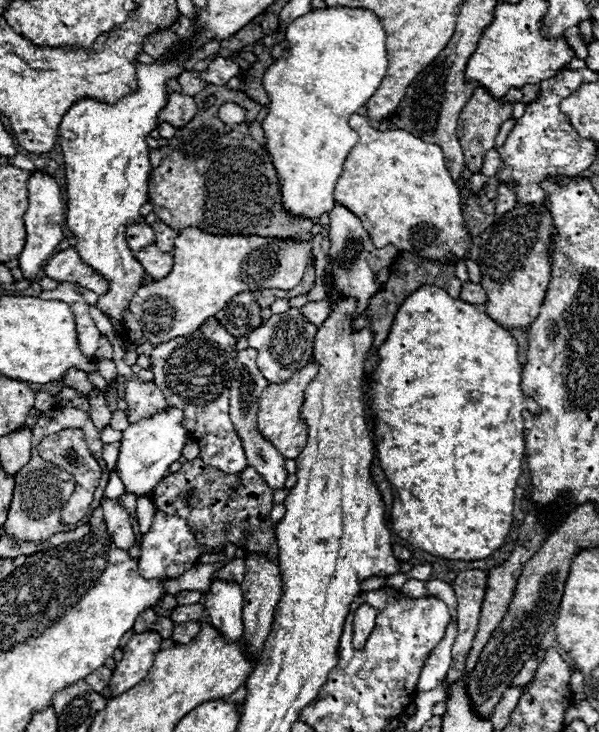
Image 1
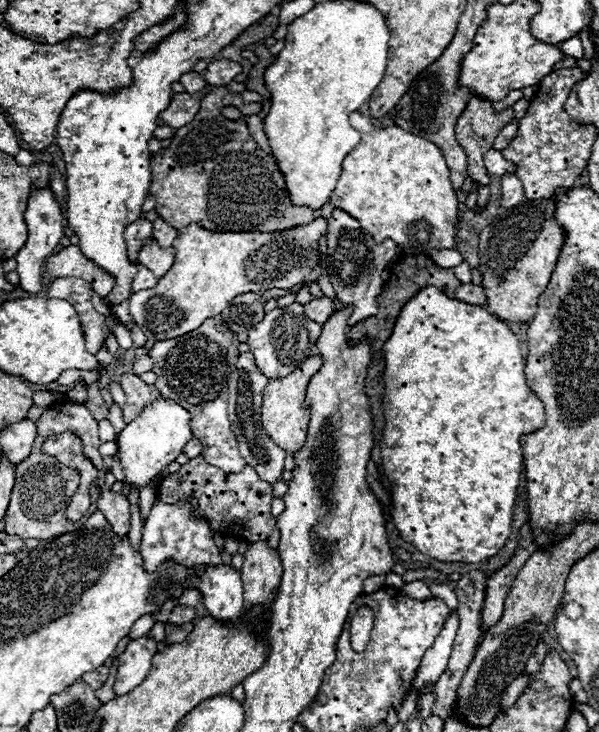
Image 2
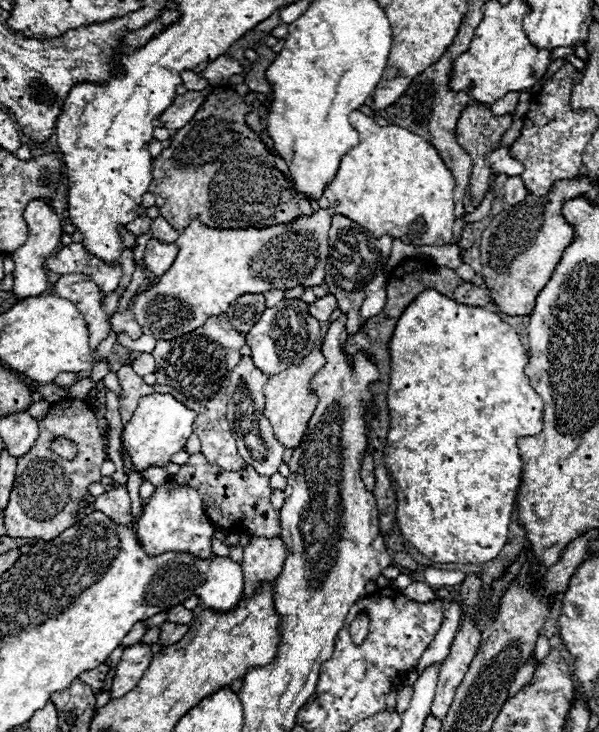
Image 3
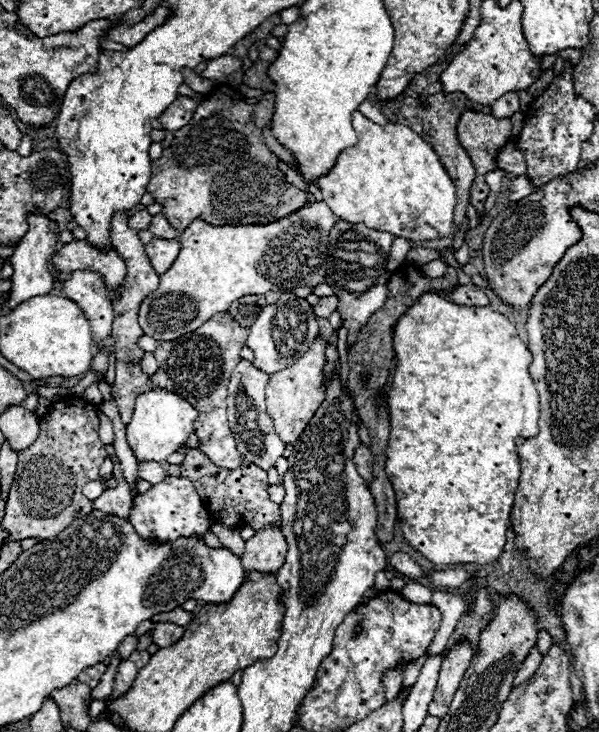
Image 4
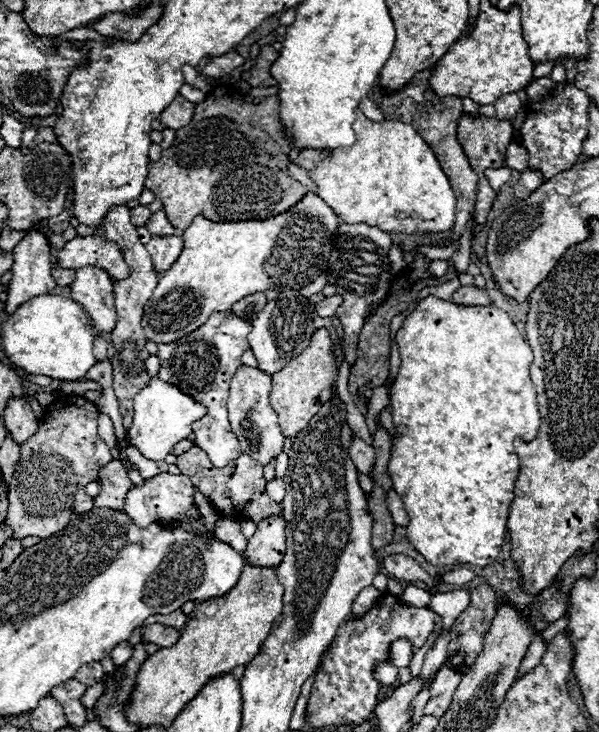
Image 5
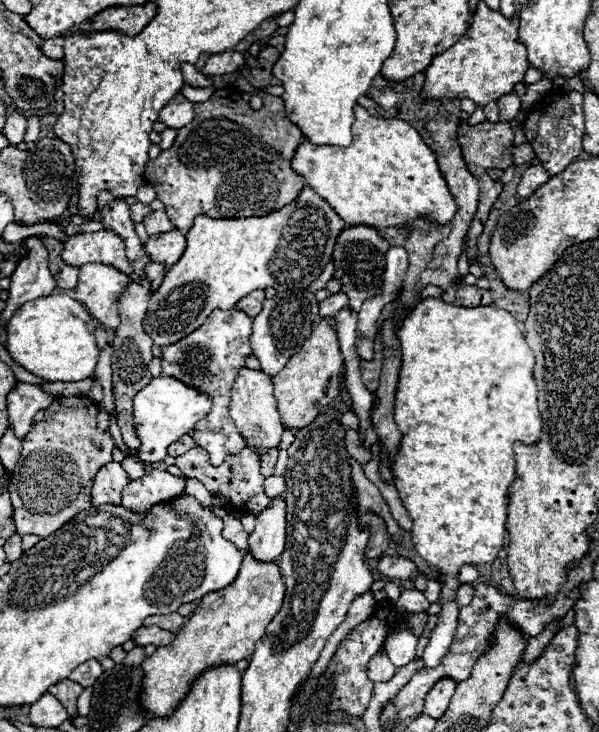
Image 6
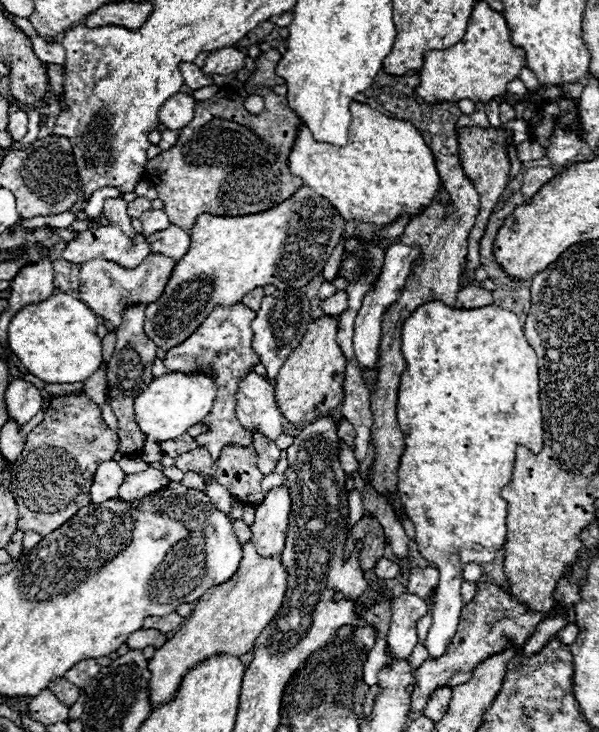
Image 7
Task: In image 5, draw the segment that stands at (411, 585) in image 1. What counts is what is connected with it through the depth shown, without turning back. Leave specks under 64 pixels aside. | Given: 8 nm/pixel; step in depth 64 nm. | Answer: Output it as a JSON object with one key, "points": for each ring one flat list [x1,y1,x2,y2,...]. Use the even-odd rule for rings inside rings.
{"points":[[408,586,404,588,400,600,406,604,406,606,414,606,414,608,426,608,430,604,430,594,422,588,416,588,416,586]]}

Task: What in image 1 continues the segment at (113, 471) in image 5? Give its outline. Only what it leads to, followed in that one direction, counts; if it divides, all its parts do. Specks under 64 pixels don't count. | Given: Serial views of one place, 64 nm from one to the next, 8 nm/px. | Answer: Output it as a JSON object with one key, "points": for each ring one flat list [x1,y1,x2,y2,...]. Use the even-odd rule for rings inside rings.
{"points":[[102,498,100,508,104,510,106,528,112,536,112,542,120,544,120,548,124,548,124,550,130,550,130,546,134,542,134,532,132,532,128,510,120,506,118,498]]}

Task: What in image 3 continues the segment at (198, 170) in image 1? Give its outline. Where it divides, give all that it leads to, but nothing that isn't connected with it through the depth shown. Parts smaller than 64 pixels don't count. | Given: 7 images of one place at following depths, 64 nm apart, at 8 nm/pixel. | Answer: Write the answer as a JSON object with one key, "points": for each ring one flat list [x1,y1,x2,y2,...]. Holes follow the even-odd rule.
{"points":[[229,86,215,87,190,124,176,130,170,148,162,150,162,154,154,158,154,180,150,182,148,192,156,196,156,206,172,228,182,232,192,220,200,220,212,228,268,228,314,212,312,202,292,190,284,174,274,166,274,156,266,152,260,138,246,124,248,112,252,112,252,104,246,104,234,89]]}

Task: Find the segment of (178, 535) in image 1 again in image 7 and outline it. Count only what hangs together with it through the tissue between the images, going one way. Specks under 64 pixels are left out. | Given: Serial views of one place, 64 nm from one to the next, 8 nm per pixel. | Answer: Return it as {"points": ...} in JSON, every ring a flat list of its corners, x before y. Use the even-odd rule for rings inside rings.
{"points":[[148,468,140,474,126,474,124,482,118,488,118,496,124,500,138,500,140,496,146,496,148,492,156,492,170,480,156,468]]}

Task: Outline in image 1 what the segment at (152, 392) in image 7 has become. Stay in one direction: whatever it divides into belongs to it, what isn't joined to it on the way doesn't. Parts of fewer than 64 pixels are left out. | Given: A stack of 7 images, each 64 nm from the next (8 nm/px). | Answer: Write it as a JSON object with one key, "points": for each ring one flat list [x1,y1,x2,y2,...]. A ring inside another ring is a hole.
{"points":[[168,406,162,412,156,412,136,424,130,424,122,432,120,456,118,456,116,468,118,468,120,480,126,486,126,492,130,492,134,496,152,492,156,488,156,484,168,474,168,466,180,458,182,448,190,440,190,434,182,426,182,420,184,420,184,412]]}

